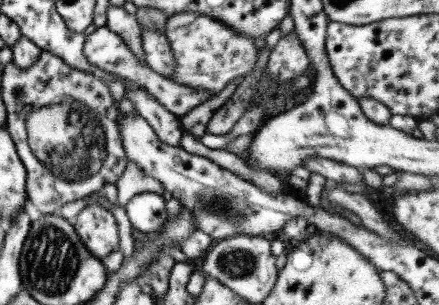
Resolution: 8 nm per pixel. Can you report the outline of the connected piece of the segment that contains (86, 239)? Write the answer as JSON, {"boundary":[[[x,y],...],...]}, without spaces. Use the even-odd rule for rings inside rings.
{"boundary":[[[94,203],[86,206],[73,224],[76,234],[97,259],[120,250],[118,224],[114,218],[108,209]]]}

